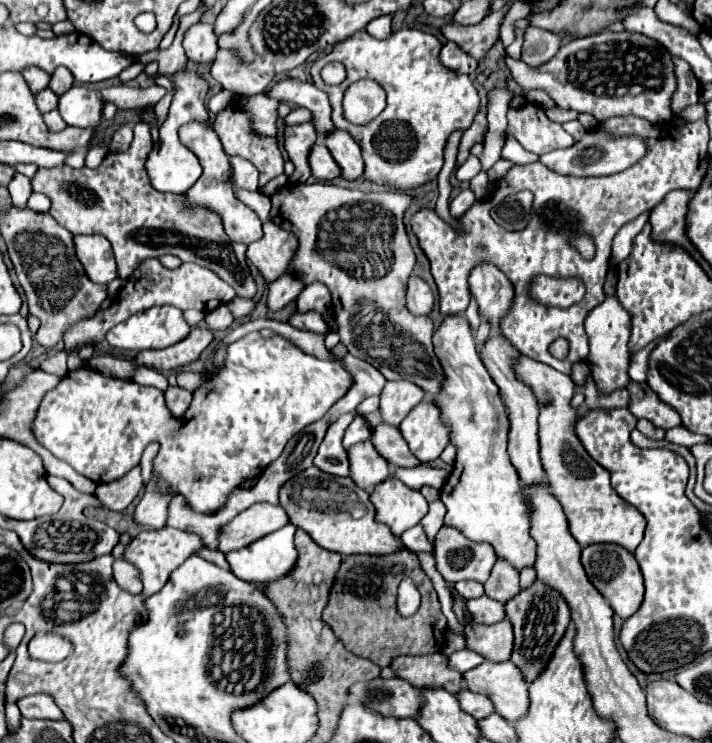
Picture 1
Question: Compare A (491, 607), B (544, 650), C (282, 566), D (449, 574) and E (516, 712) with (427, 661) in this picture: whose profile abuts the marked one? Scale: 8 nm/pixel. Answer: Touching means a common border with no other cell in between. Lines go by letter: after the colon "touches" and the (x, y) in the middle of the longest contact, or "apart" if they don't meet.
A: apart
B: apart
C: apart
D: apart
E: touches (463, 681)

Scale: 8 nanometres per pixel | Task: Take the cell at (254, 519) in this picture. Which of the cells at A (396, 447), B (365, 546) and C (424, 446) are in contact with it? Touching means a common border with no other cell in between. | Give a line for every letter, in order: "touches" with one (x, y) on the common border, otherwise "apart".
A: apart
B: touches (286, 512)
C: apart

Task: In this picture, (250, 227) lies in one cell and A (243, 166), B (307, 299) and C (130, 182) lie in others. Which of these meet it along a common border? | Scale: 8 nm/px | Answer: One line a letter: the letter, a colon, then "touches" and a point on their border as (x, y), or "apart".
A: touches (231, 174)
B: apart
C: touches (218, 217)

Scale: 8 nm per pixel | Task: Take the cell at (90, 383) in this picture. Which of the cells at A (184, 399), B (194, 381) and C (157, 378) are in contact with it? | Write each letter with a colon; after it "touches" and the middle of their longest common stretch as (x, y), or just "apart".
A: touches (170, 410)
B: touches (200, 384)
C: touches (147, 385)

